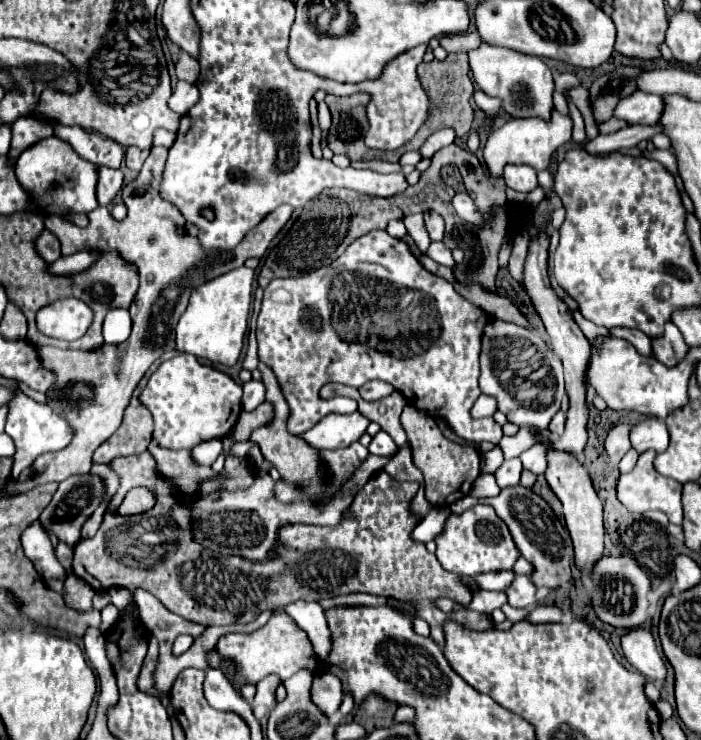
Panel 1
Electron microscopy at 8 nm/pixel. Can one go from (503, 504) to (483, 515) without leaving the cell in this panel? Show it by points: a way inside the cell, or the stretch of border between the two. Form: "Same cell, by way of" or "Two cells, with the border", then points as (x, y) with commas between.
Two cells, with the border (451, 512), (460, 514), (477, 504), (488, 504), (490, 507), (493, 507), (498, 517), (506, 522), (512, 539), (520, 550), (521, 556)

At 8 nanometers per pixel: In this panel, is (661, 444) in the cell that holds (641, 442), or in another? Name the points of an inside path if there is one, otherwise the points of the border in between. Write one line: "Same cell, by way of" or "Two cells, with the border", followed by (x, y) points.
Same cell, by way of (651, 444)

